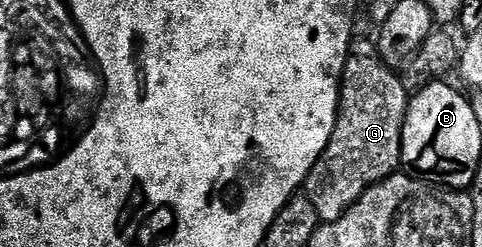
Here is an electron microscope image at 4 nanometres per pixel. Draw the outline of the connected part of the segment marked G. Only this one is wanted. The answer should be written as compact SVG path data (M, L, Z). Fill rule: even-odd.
M360 36L351 41L349 58L345 62L342 85L339 88L337 124L333 128L328 146L312 166L304 185L304 195L312 202L312 206L316 206L321 223L331 224L339 220L373 184L387 180L403 167L402 134L410 90L406 88L407 83L397 76L399 75L383 62L377 43L373 39L368 40Z

